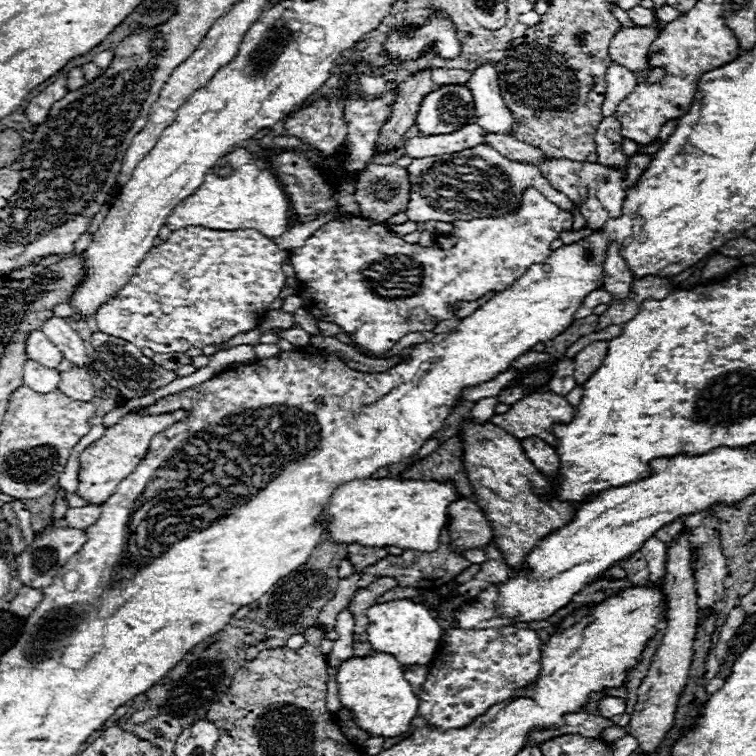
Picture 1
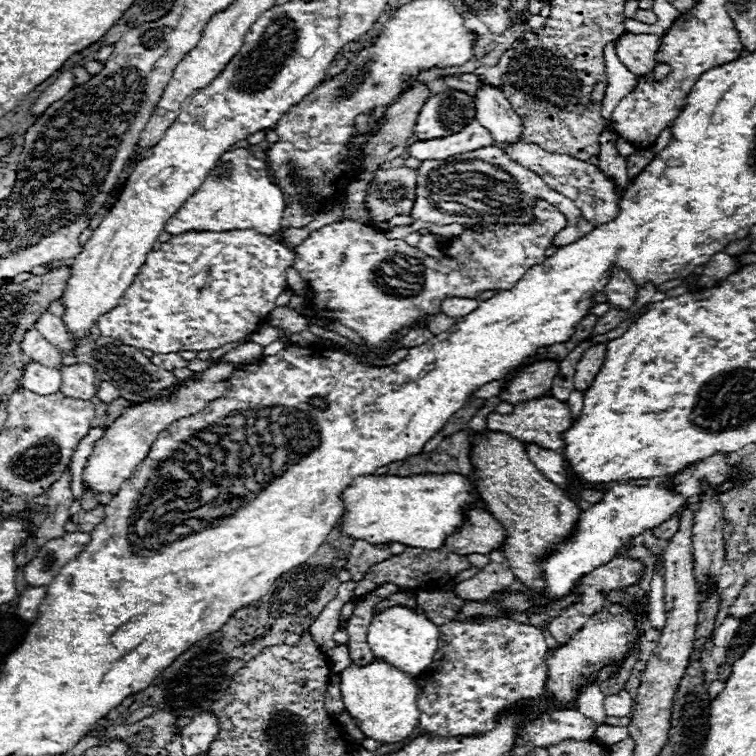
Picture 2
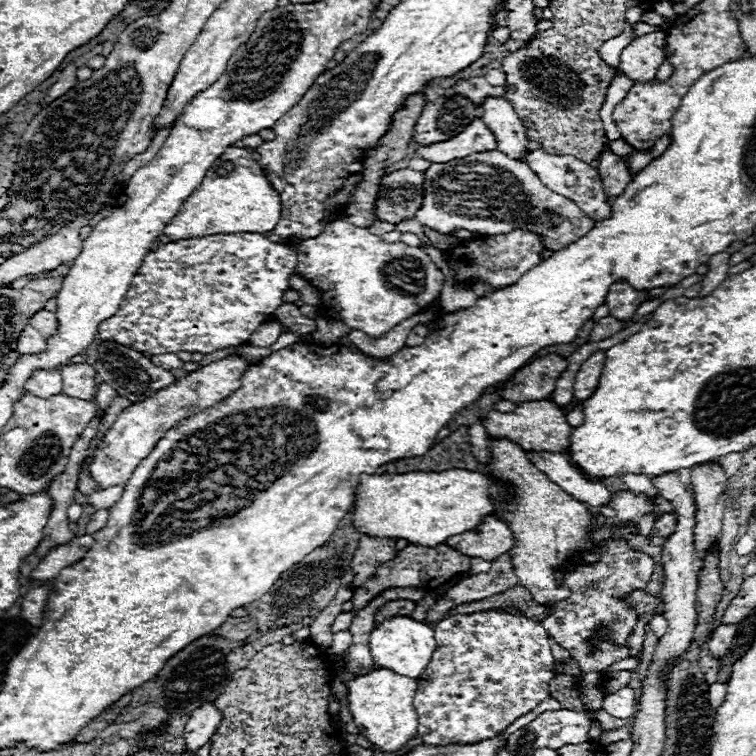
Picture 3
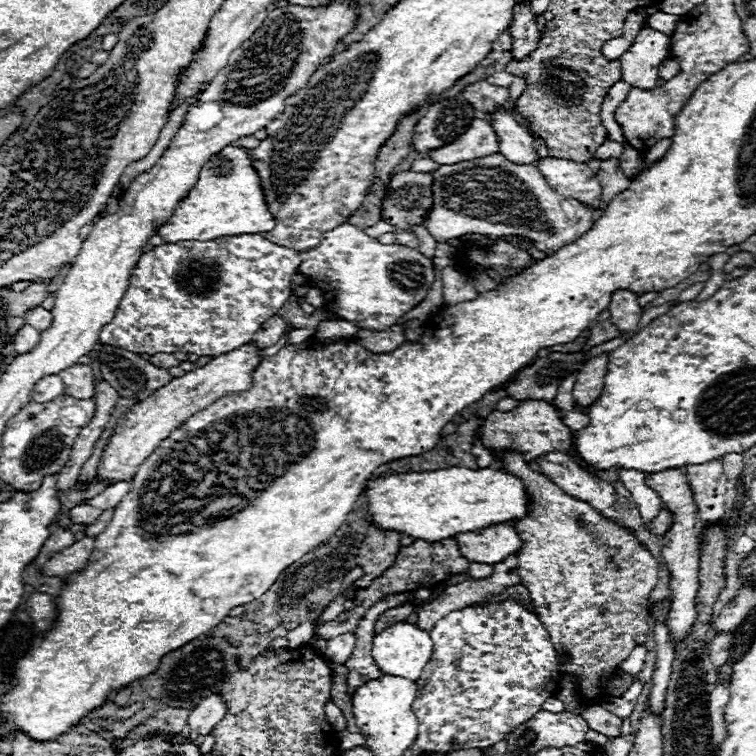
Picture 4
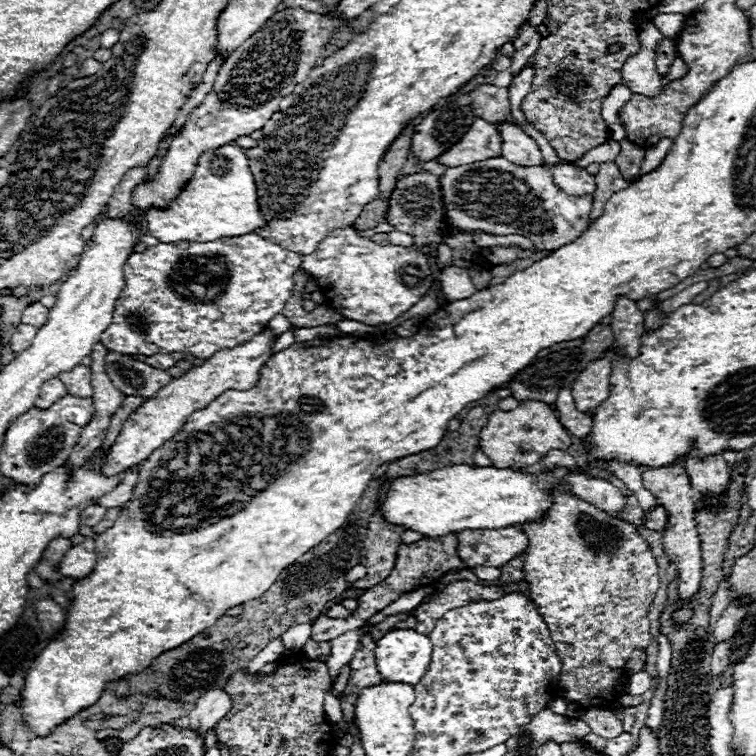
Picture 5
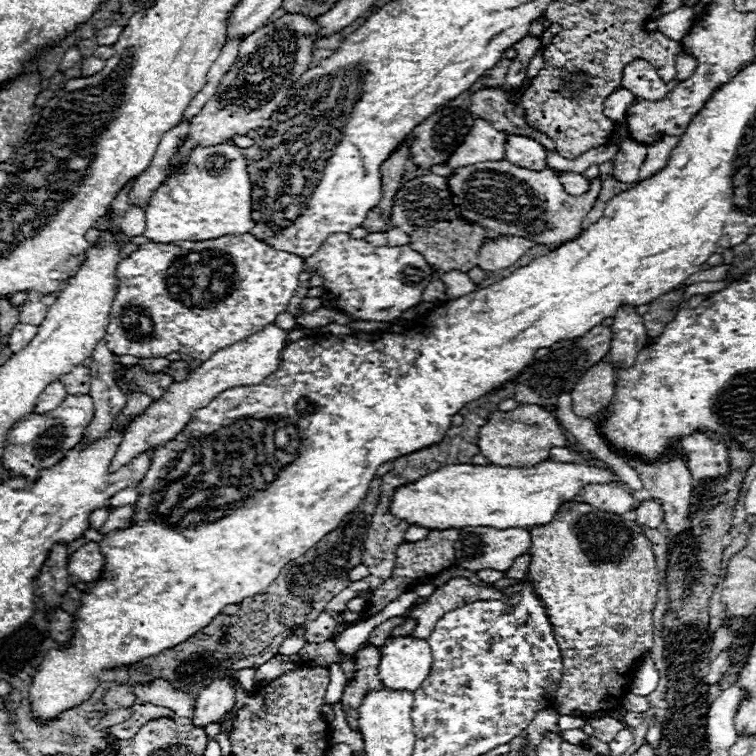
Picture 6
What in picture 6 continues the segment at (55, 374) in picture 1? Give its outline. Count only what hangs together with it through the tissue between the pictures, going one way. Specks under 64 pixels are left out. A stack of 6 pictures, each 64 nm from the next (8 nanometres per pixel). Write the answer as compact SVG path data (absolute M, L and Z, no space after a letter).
M56 380L54 384L48 384L42 392L42 396L38 398L38 404L34 408L36 414L46 414L54 408L58 408L58 404L62 404L62 400L66 398L66 388Z

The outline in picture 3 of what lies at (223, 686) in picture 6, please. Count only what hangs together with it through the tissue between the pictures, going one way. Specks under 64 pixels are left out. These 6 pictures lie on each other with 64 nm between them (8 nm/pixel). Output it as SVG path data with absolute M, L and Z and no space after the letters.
M214 702L202 704L202 708L196 708L190 714L188 724L184 728L186 748L196 752L200 746L204 746L212 738L212 734L216 732L220 720L222 720L222 712L218 712Z

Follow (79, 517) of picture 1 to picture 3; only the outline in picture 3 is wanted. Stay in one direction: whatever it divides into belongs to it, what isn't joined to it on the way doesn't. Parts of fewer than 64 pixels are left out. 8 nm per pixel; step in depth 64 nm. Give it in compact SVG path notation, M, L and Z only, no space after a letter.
M96 510L96 512L90 516L90 522L86 524L86 530L88 530L90 534L94 534L94 532L102 530L102 528L106 526L106 522L108 522L108 510Z

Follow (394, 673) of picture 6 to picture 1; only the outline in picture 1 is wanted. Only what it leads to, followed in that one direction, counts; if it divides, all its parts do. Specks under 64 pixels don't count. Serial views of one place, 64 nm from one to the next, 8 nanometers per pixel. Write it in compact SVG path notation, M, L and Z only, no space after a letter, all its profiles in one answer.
M394 600L384 604L374 604L368 610L368 640L376 652L386 652L396 656L398 664L402 668L410 666L422 666L428 664L440 646L442 628L436 622L436 618L430 614L430 610L422 604L414 604L410 600Z

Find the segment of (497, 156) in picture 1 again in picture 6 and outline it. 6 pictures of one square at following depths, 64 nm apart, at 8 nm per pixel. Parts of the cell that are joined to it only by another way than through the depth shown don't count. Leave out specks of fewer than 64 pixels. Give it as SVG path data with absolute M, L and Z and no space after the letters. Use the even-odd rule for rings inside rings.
M506 160L500 162L480 162L474 166L458 168L452 178L448 178L450 190L454 196L454 204L460 214L480 226L496 232L496 234L512 234L526 236L536 240L538 244L556 244L574 240L580 234L580 224L586 214L592 210L598 192L600 178L594 178L590 190L582 196L570 196L564 192L562 184L556 180L556 174L546 168L542 172L526 170L514 166ZM540 198L540 202L538 202ZM540 204L540 214L538 214Z

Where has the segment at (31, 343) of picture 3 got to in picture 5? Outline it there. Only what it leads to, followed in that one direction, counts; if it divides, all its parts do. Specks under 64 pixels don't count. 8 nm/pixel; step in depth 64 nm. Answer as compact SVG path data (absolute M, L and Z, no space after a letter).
M20 324L20 326L14 330L12 342L10 342L12 350L14 350L14 352L22 352L22 350L26 350L26 348L30 346L32 338L36 336L36 332L38 332L38 328L36 328L36 326L30 326L30 324Z

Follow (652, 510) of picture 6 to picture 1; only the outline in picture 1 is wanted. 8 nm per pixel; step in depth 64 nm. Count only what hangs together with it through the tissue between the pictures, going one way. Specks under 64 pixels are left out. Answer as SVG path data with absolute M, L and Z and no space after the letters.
M674 520L674 522L666 524L666 526L662 526L660 530L656 530L654 536L658 540L662 540L662 542L671 542L679 535L682 528L684 528L684 522L682 520Z

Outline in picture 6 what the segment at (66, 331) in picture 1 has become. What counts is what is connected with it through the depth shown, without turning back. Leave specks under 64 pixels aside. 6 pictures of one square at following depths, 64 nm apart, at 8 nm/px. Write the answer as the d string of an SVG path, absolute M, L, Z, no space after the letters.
M26 300L22 306L20 306L20 322L22 324L34 324L34 326L40 326L44 316L48 312L48 306L44 306L42 302L30 302Z

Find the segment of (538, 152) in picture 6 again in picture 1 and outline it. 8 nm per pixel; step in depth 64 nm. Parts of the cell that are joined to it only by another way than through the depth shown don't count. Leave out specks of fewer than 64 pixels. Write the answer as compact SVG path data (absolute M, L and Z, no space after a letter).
M482 64L480 68L476 68L472 72L470 90L472 90L472 96L474 96L476 122L486 132L510 134L516 120L514 120L512 112L506 110L506 104L502 100L494 64Z

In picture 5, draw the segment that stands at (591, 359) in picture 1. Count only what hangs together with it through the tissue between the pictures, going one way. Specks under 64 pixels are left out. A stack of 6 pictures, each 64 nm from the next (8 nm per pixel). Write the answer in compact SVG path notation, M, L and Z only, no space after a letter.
M610 358L594 360L584 372L580 372L578 380L572 384L572 396L578 412L588 414L610 396L610 374Z

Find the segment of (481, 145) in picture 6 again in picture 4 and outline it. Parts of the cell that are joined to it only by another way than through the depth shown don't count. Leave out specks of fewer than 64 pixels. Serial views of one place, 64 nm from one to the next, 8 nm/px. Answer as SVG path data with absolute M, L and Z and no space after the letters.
M476 118L470 128L458 136L452 144L430 152L428 156L438 164L458 164L474 160L480 156L490 156L498 152L498 136L488 120Z

